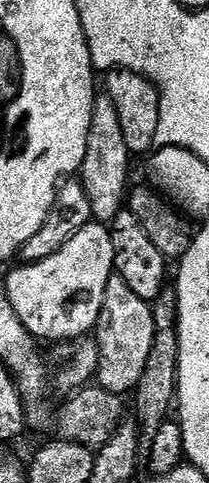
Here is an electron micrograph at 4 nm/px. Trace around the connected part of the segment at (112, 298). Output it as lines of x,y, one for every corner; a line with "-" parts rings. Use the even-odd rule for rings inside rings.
113,276
107,283
107,295
103,295
103,311
95,330
95,340
101,351
96,384
118,395
132,394
143,379
152,344
155,343
155,333
152,304
139,299
122,277

